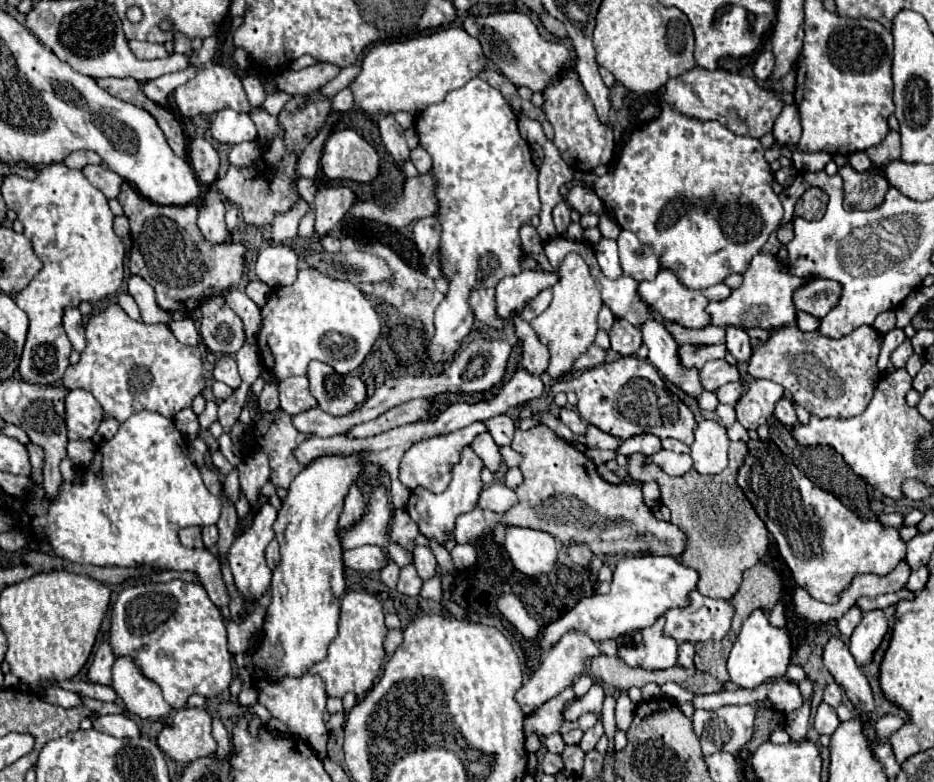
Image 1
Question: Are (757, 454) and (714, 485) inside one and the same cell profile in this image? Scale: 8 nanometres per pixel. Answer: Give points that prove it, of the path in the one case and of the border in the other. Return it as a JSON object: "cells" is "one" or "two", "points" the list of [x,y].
{"cells":"two","points":[[747,444],[747,455],[744,457],[744,462],[740,465],[739,471],[736,473],[736,483],[741,487],[743,494],[761,519]]}

